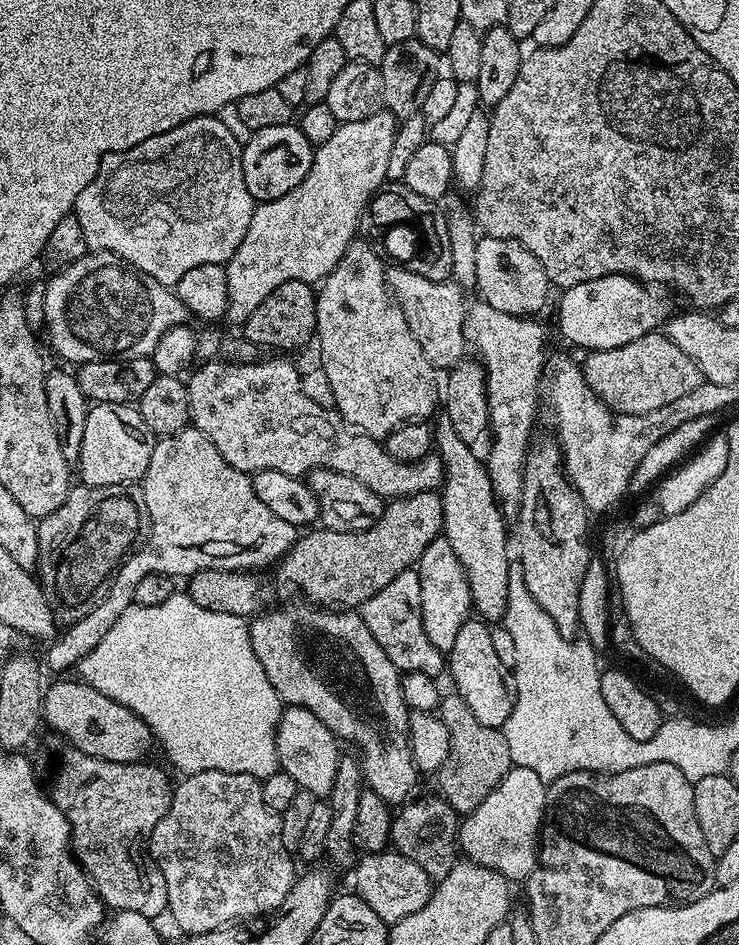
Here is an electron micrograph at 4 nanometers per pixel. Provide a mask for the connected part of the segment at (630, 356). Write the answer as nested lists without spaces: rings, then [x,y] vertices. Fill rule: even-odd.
[[[663,331],[647,332],[642,338],[634,338],[634,342],[626,342],[626,346],[618,346],[610,350],[589,351],[585,360],[582,360],[584,380],[594,390],[600,401],[612,409],[627,416],[644,416],[648,412],[656,412],[662,406],[670,406],[670,402],[683,398],[694,390],[694,386],[702,383],[698,366],[682,352]]]

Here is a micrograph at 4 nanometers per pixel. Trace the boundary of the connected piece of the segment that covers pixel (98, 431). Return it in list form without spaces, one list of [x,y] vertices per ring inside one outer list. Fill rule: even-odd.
[[[93,403],[88,409],[86,430],[82,433],[82,450],[78,461],[80,476],[84,479],[81,481],[90,488],[143,481],[157,439],[150,426],[142,422],[139,407]]]

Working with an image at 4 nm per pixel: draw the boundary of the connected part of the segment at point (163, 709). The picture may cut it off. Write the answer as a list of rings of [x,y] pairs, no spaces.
[[[174,594],[158,606],[133,606],[121,614],[114,622],[114,626],[110,626],[110,634],[106,634],[106,638],[102,638],[102,642],[98,642],[98,646],[94,646],[94,650],[90,650],[90,654],[86,654],[80,659],[78,668],[80,668],[78,676],[83,683],[94,686],[94,690],[98,690],[102,694],[106,694],[106,698],[126,706],[134,714],[138,714],[138,718],[142,718],[142,722],[146,722],[146,726],[158,741],[159,747],[160,744],[164,747],[169,762],[174,767],[181,768],[181,773],[222,770],[223,772],[250,774],[257,778],[265,778],[280,768],[280,755],[276,749],[276,727],[280,721],[282,701],[274,690],[274,686],[270,686],[270,678],[266,678],[266,670],[262,670],[262,662],[258,662],[258,658],[254,654],[252,643],[248,637],[248,624],[239,616],[206,610],[195,604],[187,594]]]

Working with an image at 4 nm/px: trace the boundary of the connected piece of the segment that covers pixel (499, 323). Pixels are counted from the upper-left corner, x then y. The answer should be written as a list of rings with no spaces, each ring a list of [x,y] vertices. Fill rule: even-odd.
[[[481,303],[472,312],[472,340],[487,372],[489,425],[492,445],[486,467],[492,489],[505,515],[517,515],[520,489],[524,487],[524,457],[528,455],[536,403],[540,400],[540,375],[544,372],[544,328],[536,318],[511,316]]]

